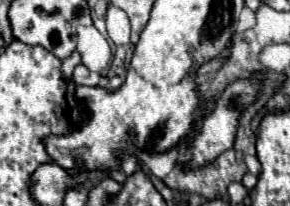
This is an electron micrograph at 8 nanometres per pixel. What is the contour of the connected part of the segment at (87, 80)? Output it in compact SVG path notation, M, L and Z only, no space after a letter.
M77 65L75 67L75 73L73 73L73 83L75 85L89 85L89 87L97 87L99 85L99 73L93 73L89 71L87 67L83 65Z

